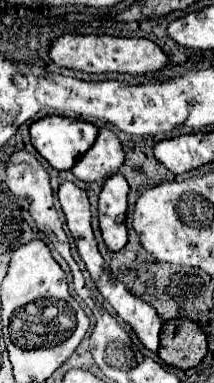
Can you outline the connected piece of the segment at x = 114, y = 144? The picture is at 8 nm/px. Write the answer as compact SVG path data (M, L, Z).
M98 128L96 142L92 148L72 166L72 174L78 180L94 182L98 178L108 178L124 162L124 150L116 134L108 128Z

